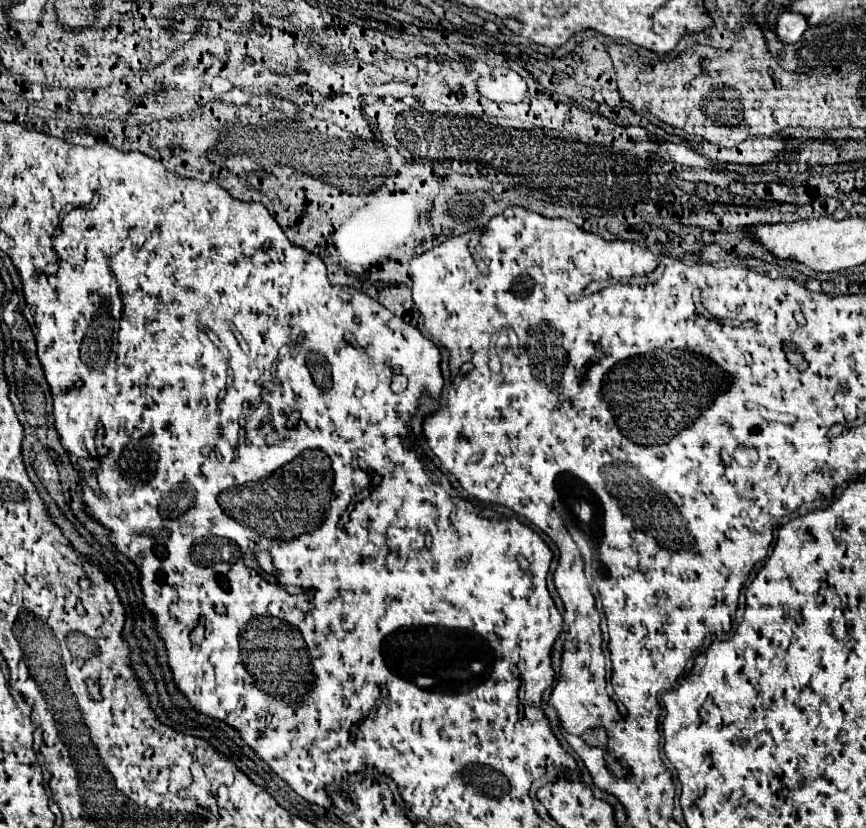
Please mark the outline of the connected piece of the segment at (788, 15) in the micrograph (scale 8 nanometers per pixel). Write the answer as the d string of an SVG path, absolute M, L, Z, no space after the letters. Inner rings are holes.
M784 10L780 16L778 16L778 24L776 24L776 34L778 38L784 42L784 44L794 44L802 38L802 34L806 32L808 28L808 22L802 14L796 14L796 12L790 12L790 10Z

